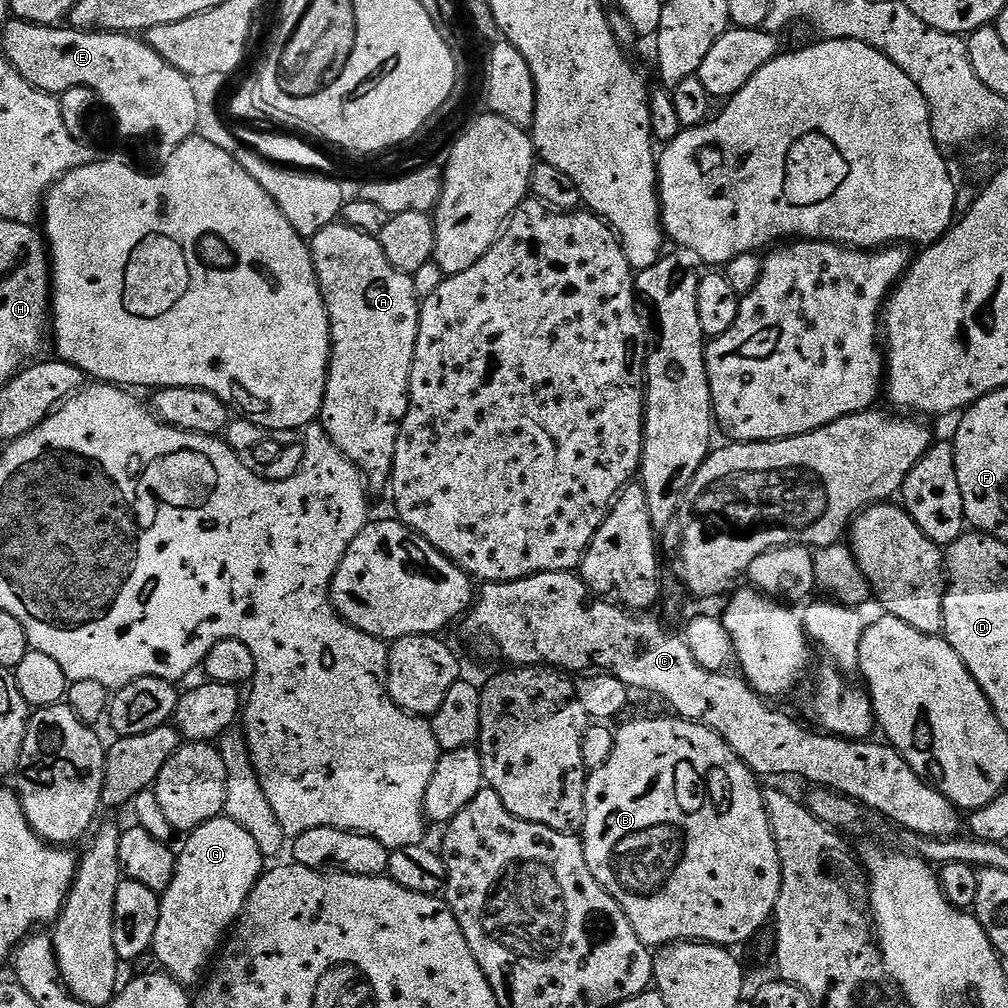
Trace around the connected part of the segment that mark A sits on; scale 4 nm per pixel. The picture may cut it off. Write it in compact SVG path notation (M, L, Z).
M337 222L326 226L326 230L318 230L318 234L311 237L310 247L332 335L326 394L318 420L324 425L326 434L330 434L330 442L334 442L334 446L338 446L342 454L350 458L350 462L362 473L367 487L373 493L383 488L385 491L392 479L400 423L408 413L408 383L418 342L422 300L417 293L415 279L390 266L390 258L386 258L377 237L362 234L349 224Z

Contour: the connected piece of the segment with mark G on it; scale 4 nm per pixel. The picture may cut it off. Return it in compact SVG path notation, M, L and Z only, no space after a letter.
M225 815L198 826L185 840L184 849L179 849L176 857L174 878L160 896L158 930L154 930L150 952L169 976L192 986L205 975L222 941L240 919L248 895L265 871L266 857L258 850L258 842Z

